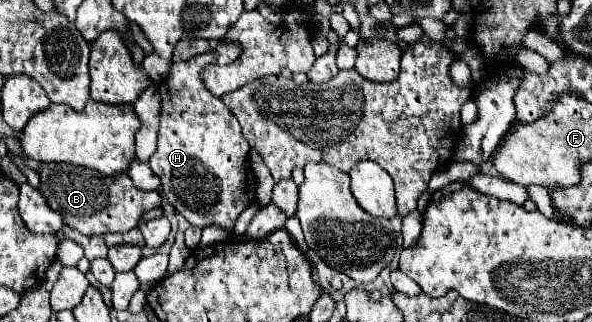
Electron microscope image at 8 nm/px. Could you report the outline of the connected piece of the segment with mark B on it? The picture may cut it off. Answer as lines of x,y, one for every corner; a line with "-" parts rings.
47,162
39,168
39,192
45,196
51,210
57,210
63,216
63,222
79,230
85,236
101,236
107,232
129,232
137,226
139,216
145,210
159,208
159,192
143,192
135,188
127,172
117,176
103,176
91,168
73,166
73,164
55,164

